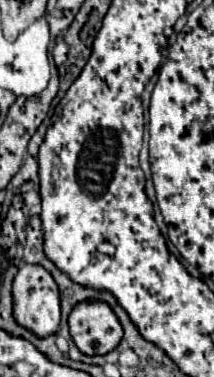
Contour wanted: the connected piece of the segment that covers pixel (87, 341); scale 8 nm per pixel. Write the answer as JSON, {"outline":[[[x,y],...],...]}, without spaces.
{"outline":[[[103,301],[77,303],[69,315],[69,331],[85,355],[109,353],[123,337],[117,315]]]}

